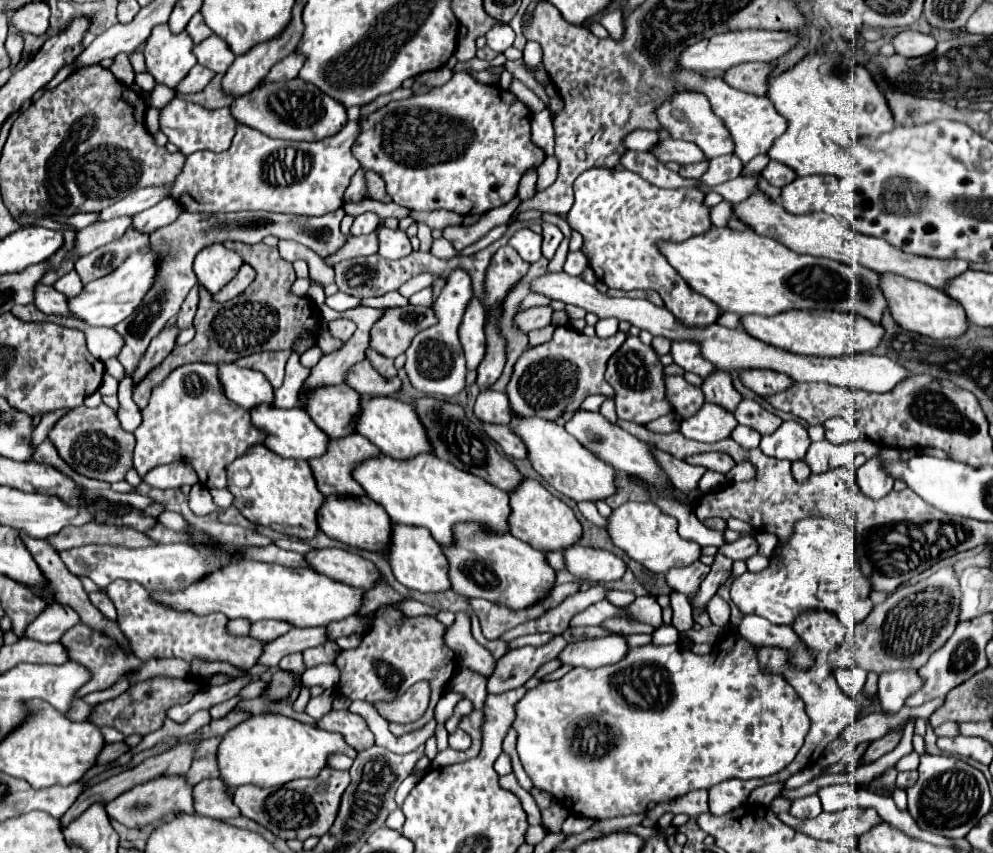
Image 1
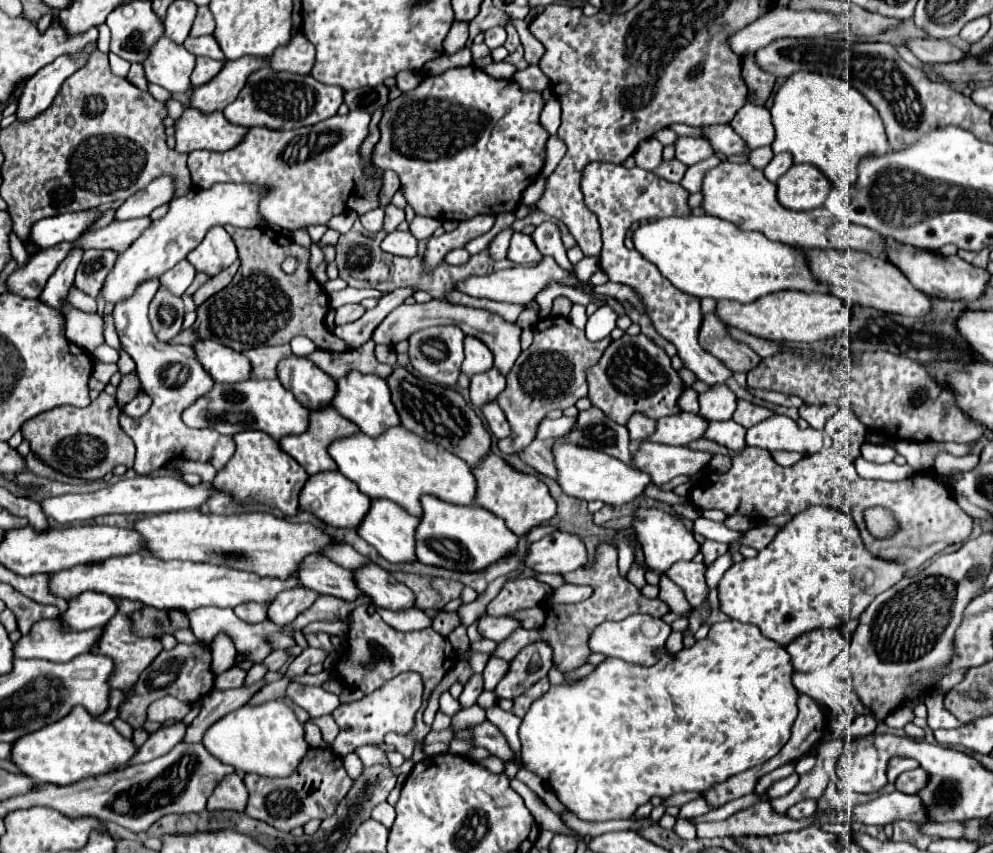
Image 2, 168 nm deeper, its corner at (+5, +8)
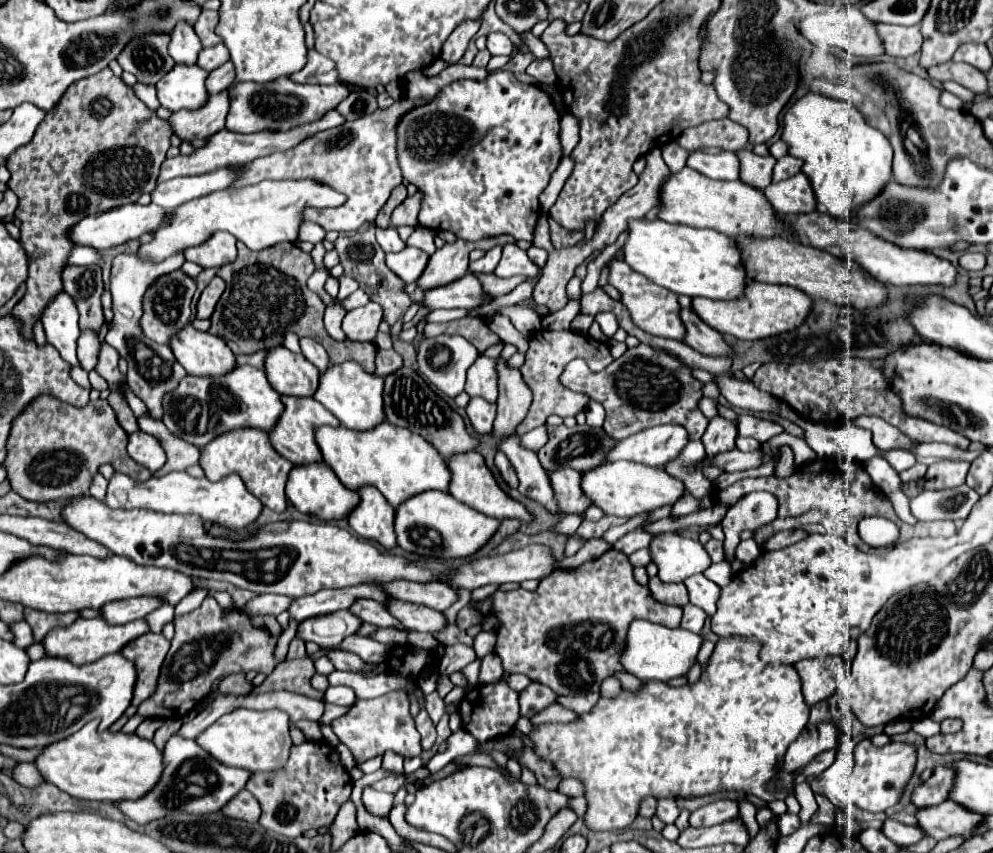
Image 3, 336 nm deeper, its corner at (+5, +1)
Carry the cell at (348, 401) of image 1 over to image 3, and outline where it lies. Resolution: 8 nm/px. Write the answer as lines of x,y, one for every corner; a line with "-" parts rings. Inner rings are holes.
277,345
267,351
265,377
281,395
311,397
319,385
319,371
301,353
295,355
287,347

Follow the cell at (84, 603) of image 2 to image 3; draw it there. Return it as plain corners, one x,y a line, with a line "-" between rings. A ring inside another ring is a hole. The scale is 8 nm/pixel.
133,597
127,601
111,601
103,605
101,617
107,619
111,625
121,625
121,623
141,619
151,611
159,609
161,605
163,601
155,601
155,597

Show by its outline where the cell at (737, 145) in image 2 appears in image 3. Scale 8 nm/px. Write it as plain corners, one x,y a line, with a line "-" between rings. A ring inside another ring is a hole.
741,149
737,155
741,159
741,181
755,189
765,189
771,183
775,159
771,155
759,157
749,149

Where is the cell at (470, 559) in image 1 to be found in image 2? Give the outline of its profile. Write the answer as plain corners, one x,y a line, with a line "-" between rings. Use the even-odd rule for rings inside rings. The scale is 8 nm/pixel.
423,496
421,504
423,518
417,528
419,562
457,572
481,572
517,552
519,538
507,528
503,518
483,510
481,506
455,506
431,496

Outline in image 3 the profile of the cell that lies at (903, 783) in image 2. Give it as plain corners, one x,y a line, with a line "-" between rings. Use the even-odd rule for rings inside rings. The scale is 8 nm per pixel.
937,765
933,775
913,791
915,807
933,807
945,799
949,799
951,785
955,783
955,767
953,765

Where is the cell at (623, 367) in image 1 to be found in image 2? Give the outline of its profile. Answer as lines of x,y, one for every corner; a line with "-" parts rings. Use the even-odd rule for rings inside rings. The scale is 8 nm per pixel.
623,334
619,340
613,340
601,360
587,370
587,384
591,404
599,406
617,424
625,424
635,412
655,420
677,414
677,398
683,392
683,382
673,370
669,356
645,334

